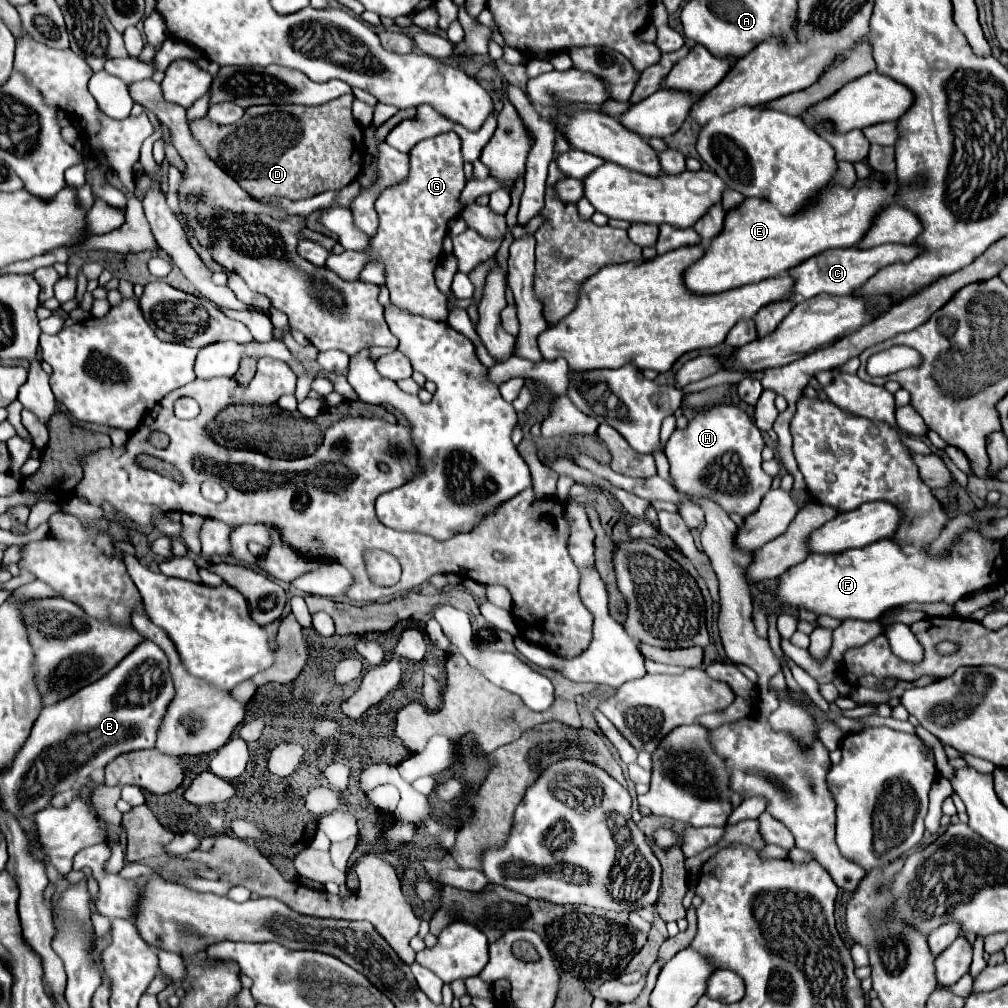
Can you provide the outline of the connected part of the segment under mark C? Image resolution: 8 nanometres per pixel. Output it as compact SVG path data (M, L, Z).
M882 244L882 246L874 246L874 248L842 248L838 250L826 250L818 256L808 258L806 262L798 264L796 268L790 270L790 276L796 278L796 286L794 292L802 298L812 298L818 294L834 294L834 296L850 296L854 294L858 288L862 288L868 278L872 278L878 268L896 264L896 262L910 262L914 260L918 254L922 252L920 246L916 244Z

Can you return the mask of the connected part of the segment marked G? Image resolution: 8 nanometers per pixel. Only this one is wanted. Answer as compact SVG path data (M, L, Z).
M442 132L434 138L420 140L410 152L410 172L408 176L382 190L378 200L376 200L376 212L380 218L380 226L376 234L370 240L370 250L376 252L384 266L386 266L386 286L390 290L390 300L394 306L404 308L406 312L412 312L414 316L424 316L430 320L446 322L448 310L446 310L446 296L438 290L434 282L434 268L440 262L442 254L442 240L448 234L448 220L458 216L462 212L460 208L460 192L466 186L466 176L464 176L464 158L460 152L460 136L456 132Z

